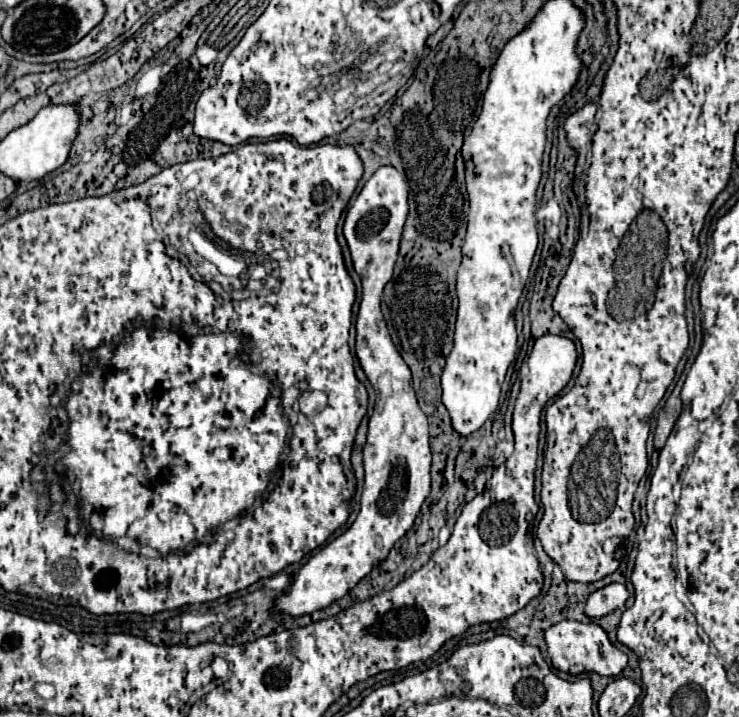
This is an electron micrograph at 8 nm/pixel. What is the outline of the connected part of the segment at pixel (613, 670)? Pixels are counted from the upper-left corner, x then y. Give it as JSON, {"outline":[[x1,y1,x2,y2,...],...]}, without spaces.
{"outline":[[563,620,545,632,545,642,553,666,573,676,583,672,597,672,601,676,619,676,627,666,627,656,609,642,605,630,595,622,583,624,575,620]]}

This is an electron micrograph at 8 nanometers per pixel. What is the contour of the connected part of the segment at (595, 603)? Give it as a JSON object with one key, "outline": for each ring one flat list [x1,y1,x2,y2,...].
{"outline":[[609,584,601,590,595,590,585,602,585,614,589,618,601,618,621,608,629,598,629,592,623,584]]}

